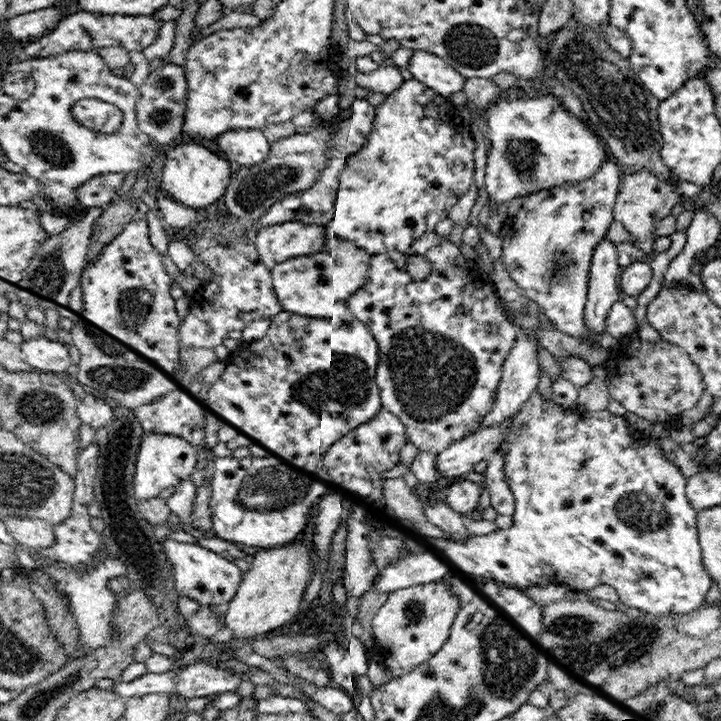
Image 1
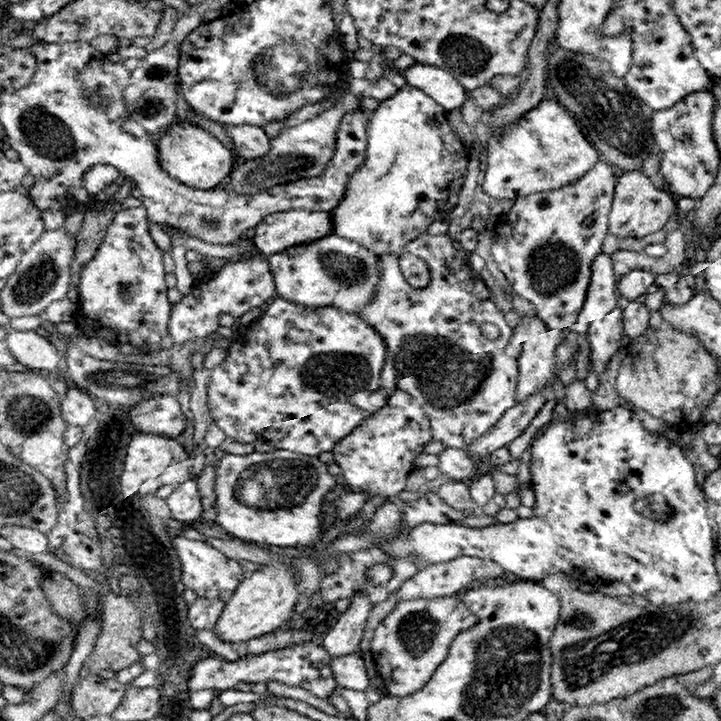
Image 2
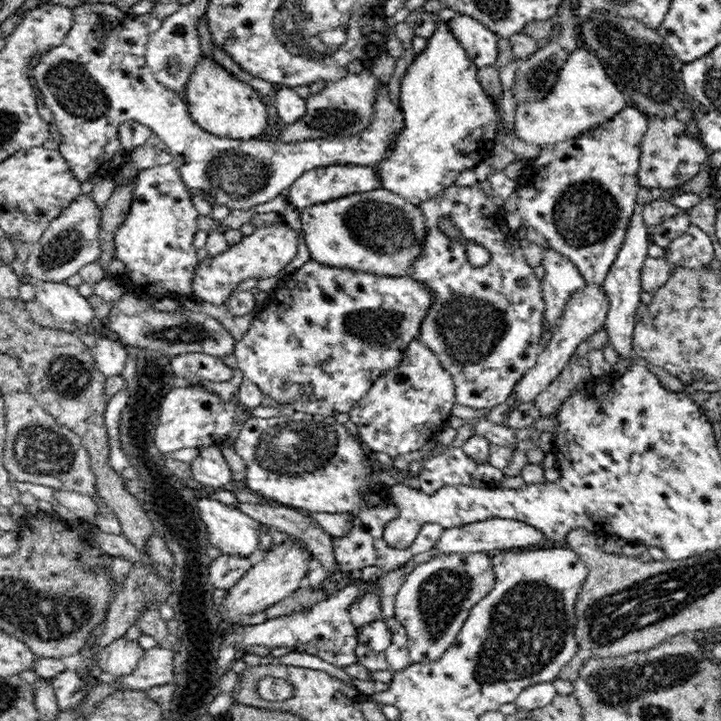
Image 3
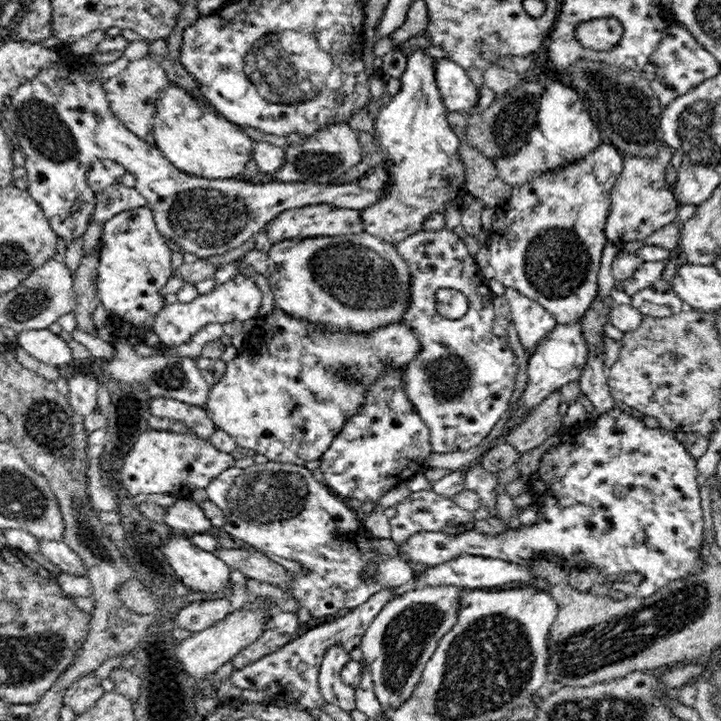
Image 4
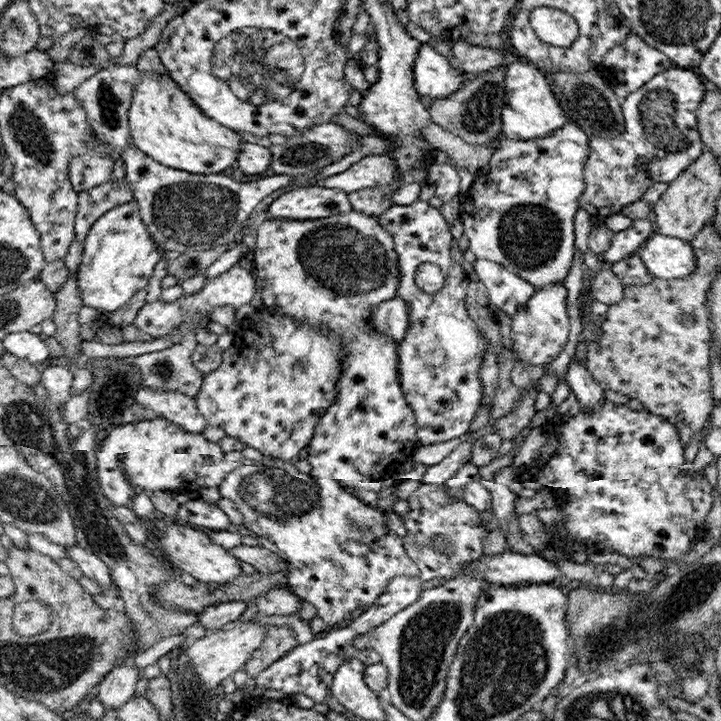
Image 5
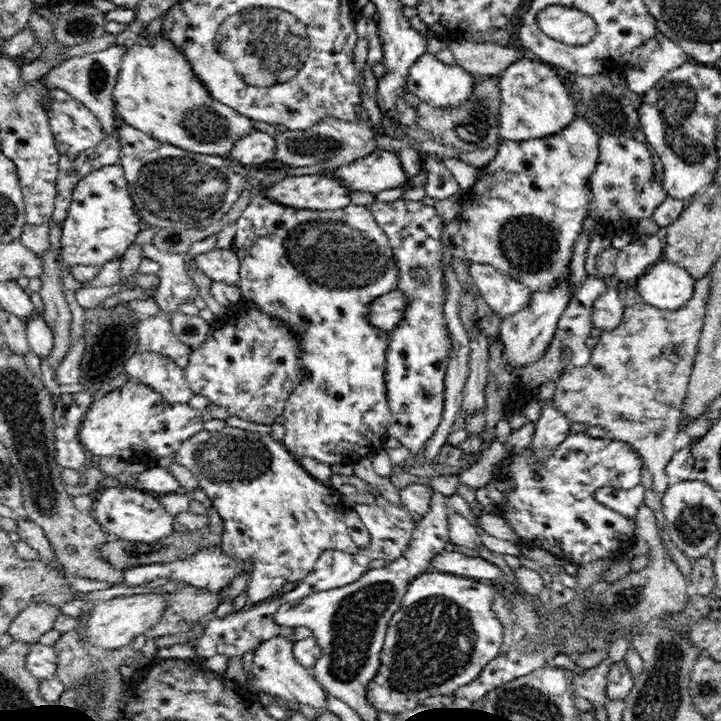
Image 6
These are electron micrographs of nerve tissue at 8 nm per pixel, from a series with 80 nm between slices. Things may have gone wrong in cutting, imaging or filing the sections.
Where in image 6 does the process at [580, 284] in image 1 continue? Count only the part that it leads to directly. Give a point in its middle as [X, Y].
[522, 219]

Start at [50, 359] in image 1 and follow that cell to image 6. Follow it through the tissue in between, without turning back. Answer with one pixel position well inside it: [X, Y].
[15, 300]

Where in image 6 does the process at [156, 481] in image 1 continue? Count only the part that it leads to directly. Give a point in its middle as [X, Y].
[134, 423]

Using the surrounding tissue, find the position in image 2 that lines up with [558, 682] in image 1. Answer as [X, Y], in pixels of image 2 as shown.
[559, 698]

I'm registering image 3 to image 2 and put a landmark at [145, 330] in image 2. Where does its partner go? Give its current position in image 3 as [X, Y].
[179, 287]

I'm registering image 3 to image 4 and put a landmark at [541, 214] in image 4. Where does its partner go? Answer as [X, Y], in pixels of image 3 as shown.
[568, 164]

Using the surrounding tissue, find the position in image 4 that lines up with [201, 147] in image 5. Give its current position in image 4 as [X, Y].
[221, 150]

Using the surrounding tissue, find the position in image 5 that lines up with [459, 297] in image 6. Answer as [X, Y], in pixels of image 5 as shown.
[470, 293]

